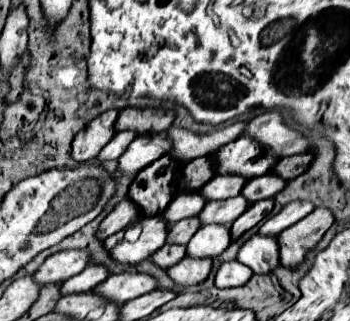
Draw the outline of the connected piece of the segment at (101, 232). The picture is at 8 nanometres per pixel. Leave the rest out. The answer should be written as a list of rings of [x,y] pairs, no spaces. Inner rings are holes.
[[[121,200],[119,204],[115,204],[115,208],[101,220],[99,228],[97,228],[97,240],[105,240],[111,234],[123,230],[125,226],[129,226],[133,220],[139,218],[139,210],[131,200]]]

